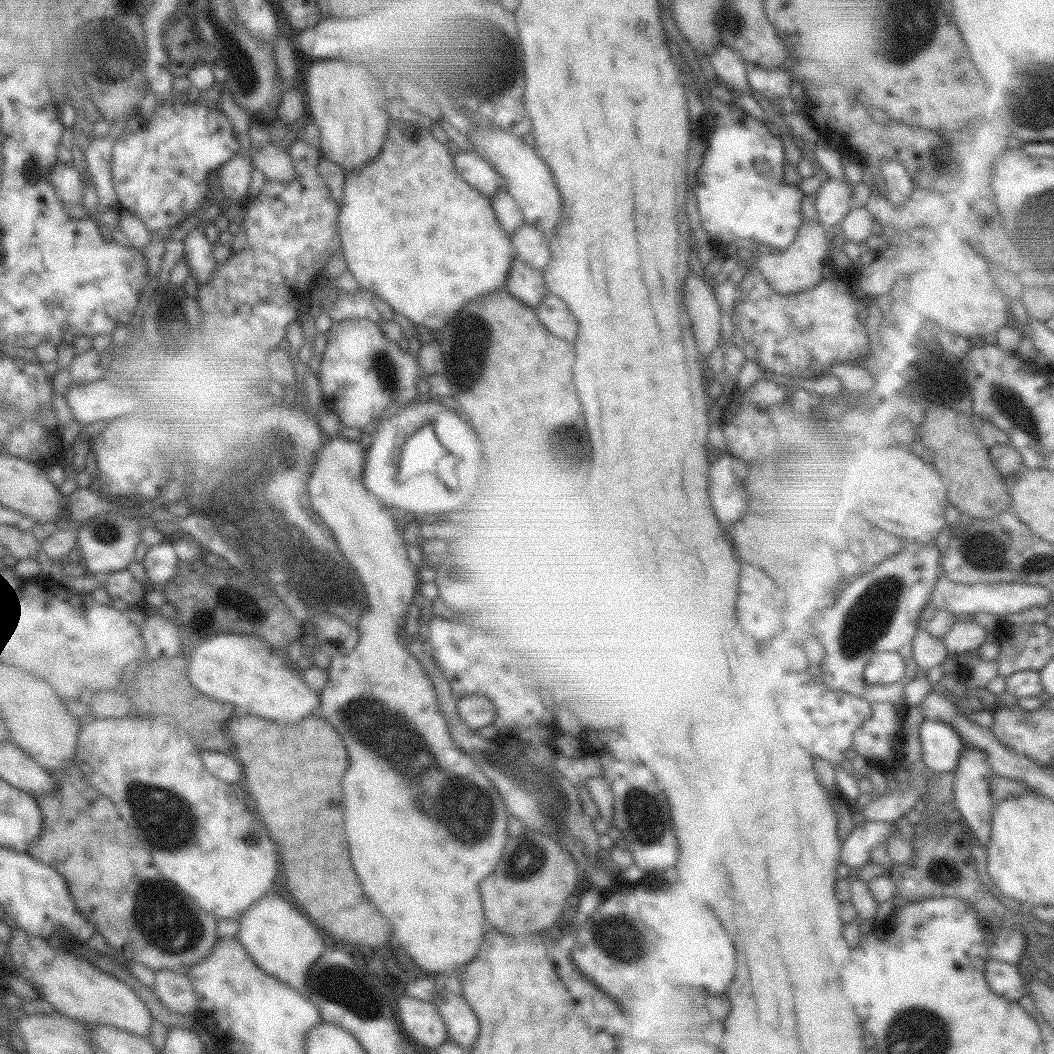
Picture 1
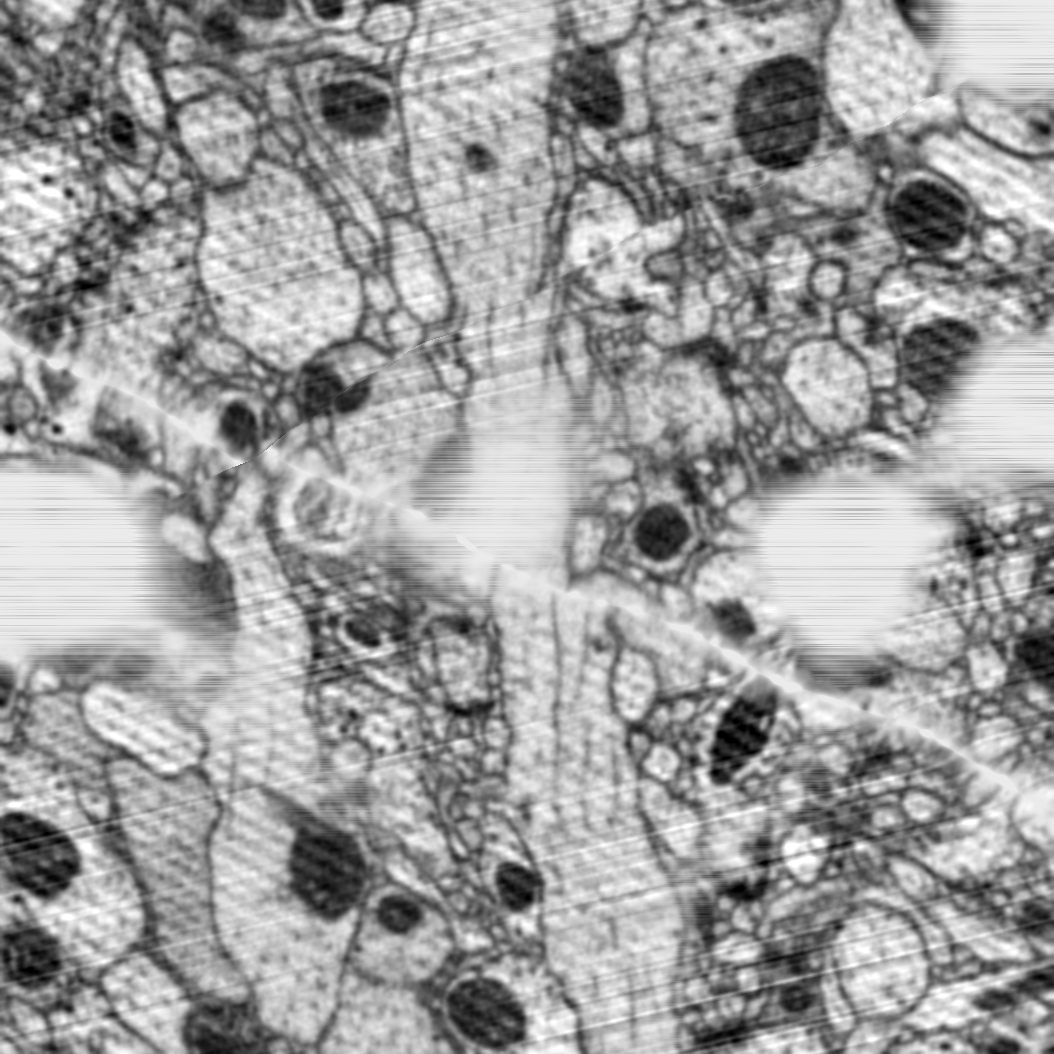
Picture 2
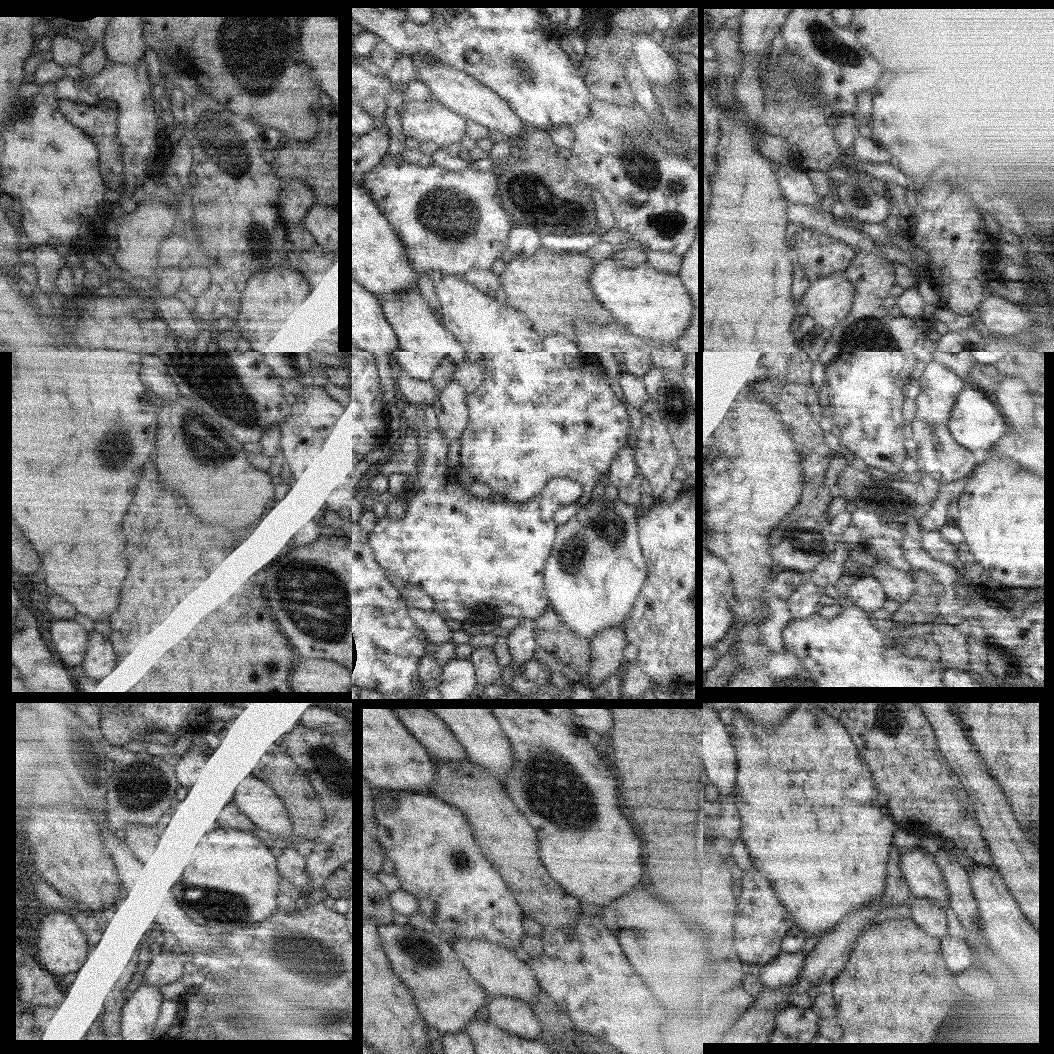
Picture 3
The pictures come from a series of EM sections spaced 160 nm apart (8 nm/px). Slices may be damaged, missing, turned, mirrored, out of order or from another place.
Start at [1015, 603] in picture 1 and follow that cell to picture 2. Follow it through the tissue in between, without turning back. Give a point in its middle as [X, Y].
[821, 714]

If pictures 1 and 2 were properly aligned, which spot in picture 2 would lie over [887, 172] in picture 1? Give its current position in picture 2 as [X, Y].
[781, 255]

